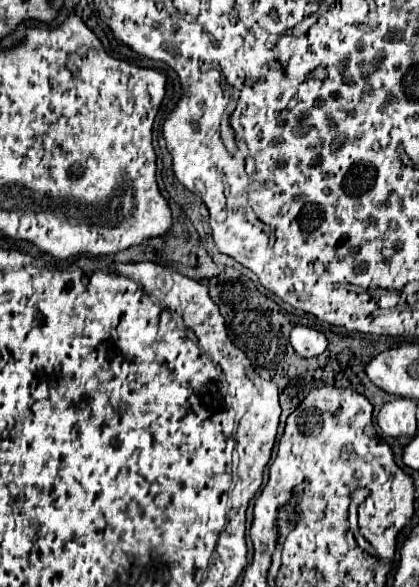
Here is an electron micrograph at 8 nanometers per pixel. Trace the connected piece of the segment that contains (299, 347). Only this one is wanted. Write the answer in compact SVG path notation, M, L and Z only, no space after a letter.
M294 327L290 331L290 345L300 357L318 357L326 351L326 337L312 327Z

